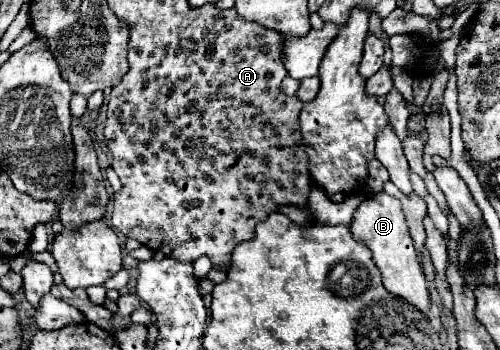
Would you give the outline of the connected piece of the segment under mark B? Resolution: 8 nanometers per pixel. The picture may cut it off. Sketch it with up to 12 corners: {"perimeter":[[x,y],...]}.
{"perimeter":[[400,200],[354,212],[384,288],[430,316],[430,294]]}

